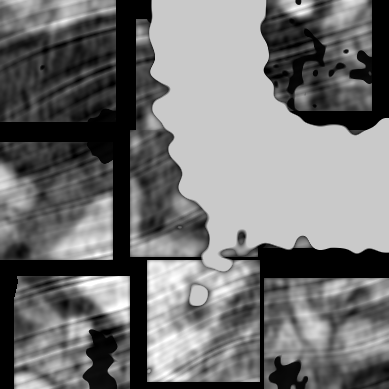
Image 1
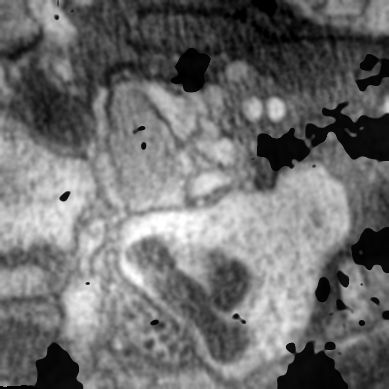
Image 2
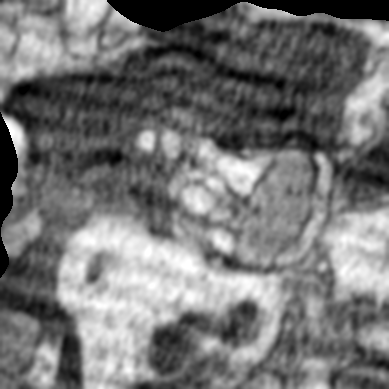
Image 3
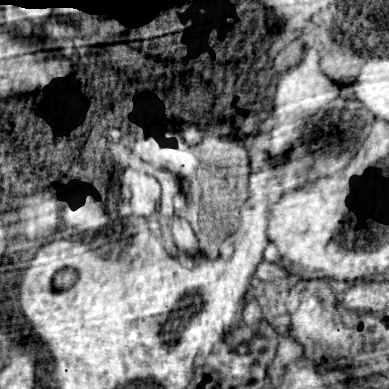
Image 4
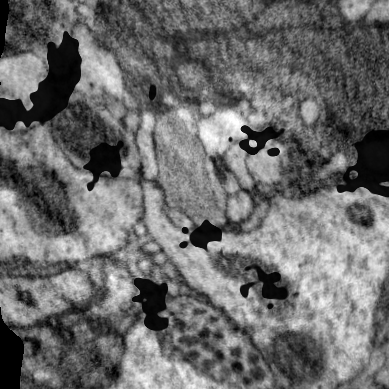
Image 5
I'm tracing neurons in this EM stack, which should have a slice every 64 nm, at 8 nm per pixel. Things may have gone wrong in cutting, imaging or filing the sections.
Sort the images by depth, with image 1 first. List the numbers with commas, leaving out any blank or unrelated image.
1, 2, 3, 5, 4

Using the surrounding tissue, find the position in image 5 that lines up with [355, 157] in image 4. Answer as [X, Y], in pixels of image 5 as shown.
[66, 157]

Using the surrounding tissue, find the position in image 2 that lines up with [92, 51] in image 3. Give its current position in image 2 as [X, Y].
[332, 11]

